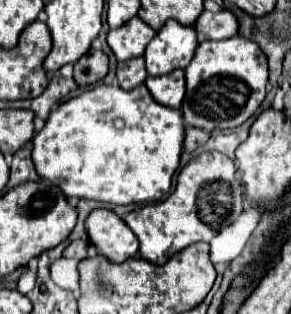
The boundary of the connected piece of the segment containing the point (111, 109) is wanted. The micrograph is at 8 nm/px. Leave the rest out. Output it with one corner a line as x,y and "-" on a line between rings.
100,84
84,94
56,106
46,126
32,138
32,160
40,178
56,184
68,198
92,198
110,204
156,202
166,196
172,176
178,170
184,142
184,120
180,110
160,106
144,84
134,90

